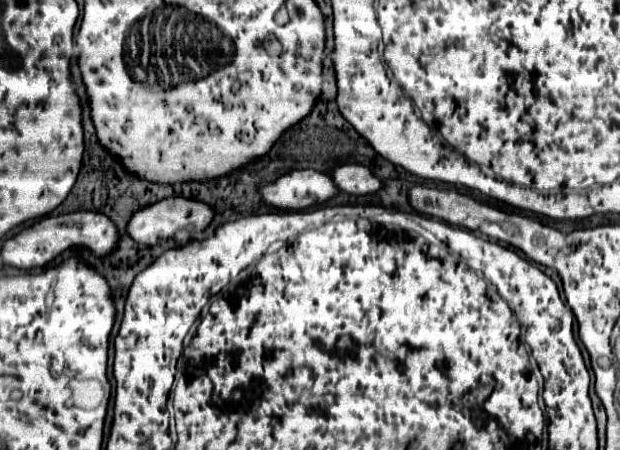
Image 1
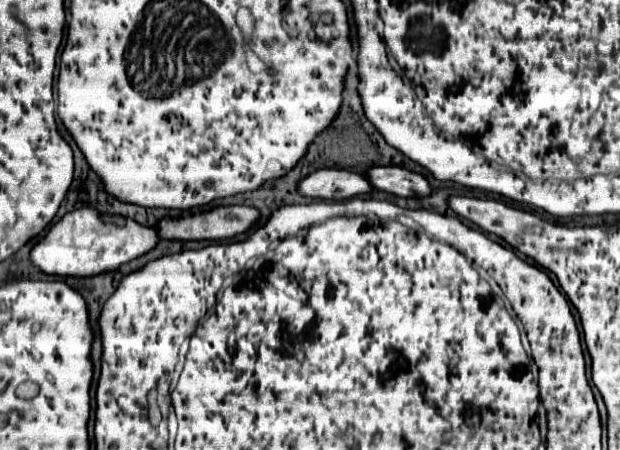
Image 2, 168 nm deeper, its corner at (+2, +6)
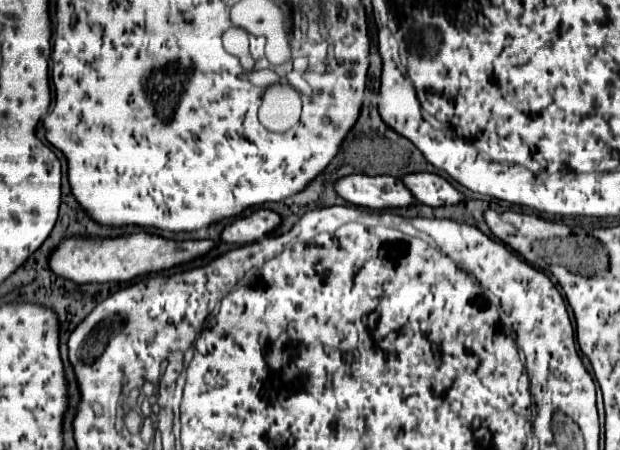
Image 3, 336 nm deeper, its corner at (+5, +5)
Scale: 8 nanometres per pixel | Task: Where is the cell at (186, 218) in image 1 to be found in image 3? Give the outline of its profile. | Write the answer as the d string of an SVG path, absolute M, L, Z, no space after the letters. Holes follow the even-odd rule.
M255 210L249 216L237 218L233 224L229 224L221 238L223 242L235 242L235 244L251 244L263 240L267 234L277 230L281 226L281 216L273 210Z

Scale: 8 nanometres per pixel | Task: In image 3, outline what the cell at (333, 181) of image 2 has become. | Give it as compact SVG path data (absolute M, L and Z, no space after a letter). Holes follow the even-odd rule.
M355 174L351 178L343 178L335 184L337 194L351 202L353 206L385 210L385 208L409 208L415 206L417 200L403 184L403 180L393 176L365 176Z

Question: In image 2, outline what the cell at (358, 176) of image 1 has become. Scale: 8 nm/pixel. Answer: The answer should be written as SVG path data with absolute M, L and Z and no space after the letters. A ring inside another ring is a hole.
M372 167L366 171L368 183L378 189L398 197L426 197L430 195L430 185L420 173L402 167Z

